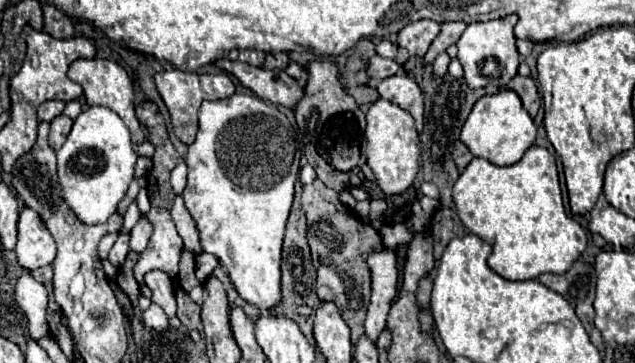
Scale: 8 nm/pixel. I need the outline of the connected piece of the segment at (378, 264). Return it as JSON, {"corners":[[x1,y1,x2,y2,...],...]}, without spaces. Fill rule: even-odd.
{"corners":[[381,250,369,256,369,268,373,276,373,294,371,304,367,310,365,320,365,334,371,338,371,342,377,344,377,338,387,328,387,314,391,310,391,304,397,296,397,260,393,250]]}

